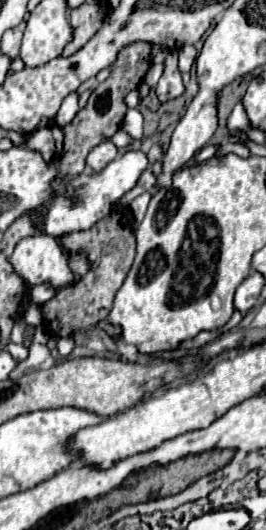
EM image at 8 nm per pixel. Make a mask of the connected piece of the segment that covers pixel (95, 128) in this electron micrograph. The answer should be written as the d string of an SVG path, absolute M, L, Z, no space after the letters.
M132 42L130 46L124 46L118 52L118 58L110 66L110 76L98 84L98 88L90 94L88 104L74 116L74 120L64 126L64 152L60 156L60 172L62 178L54 182L56 192L64 192L70 178L78 176L86 168L86 154L102 142L102 136L114 136L118 128L122 126L122 120L126 116L126 104L124 98L130 90L136 90L146 76L150 68L150 44L148 42Z

